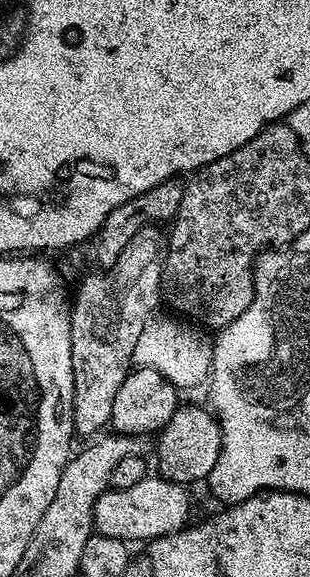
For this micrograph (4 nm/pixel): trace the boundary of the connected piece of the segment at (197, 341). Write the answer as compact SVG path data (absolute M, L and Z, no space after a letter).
M154 316L149 319L143 332L139 332L139 340L135 344L132 361L137 366L155 368L155 372L162 374L171 385L178 388L197 386L200 382L202 385L213 369L213 342L205 335L208 333L204 329L180 317L169 317L173 318Z

